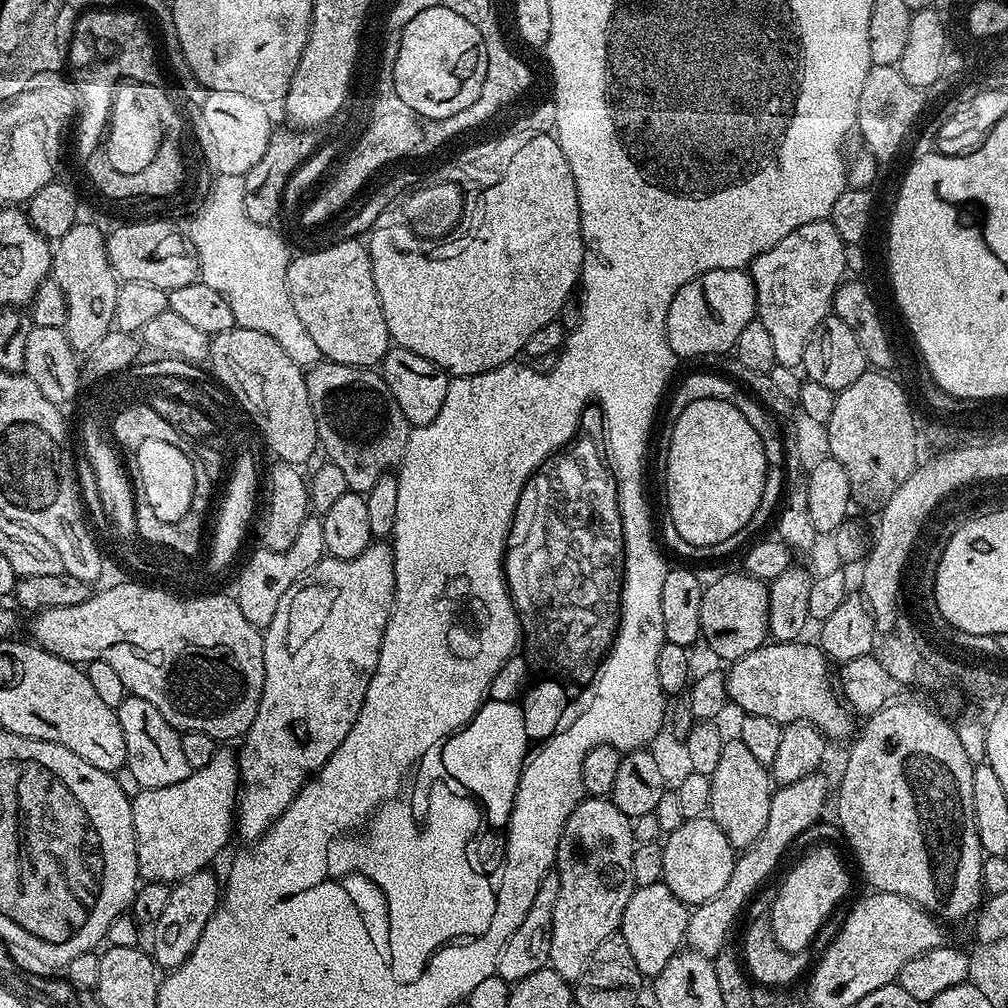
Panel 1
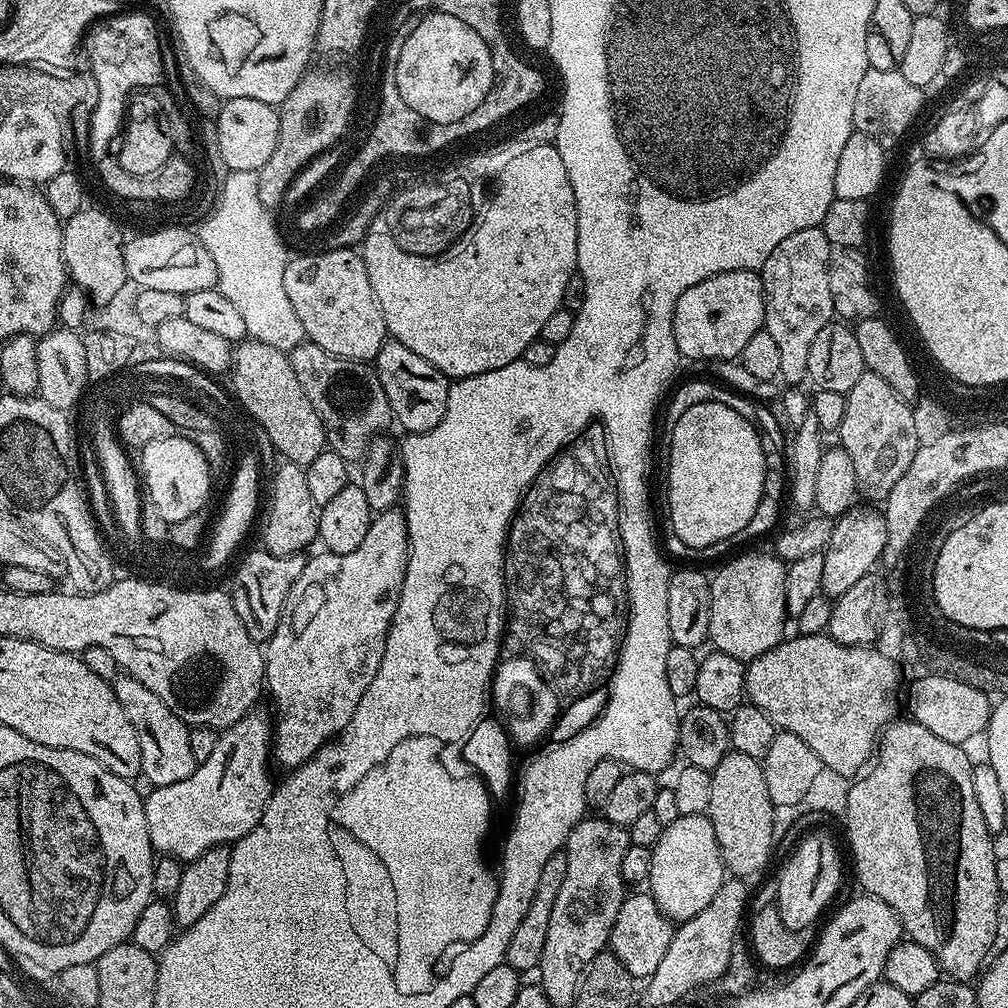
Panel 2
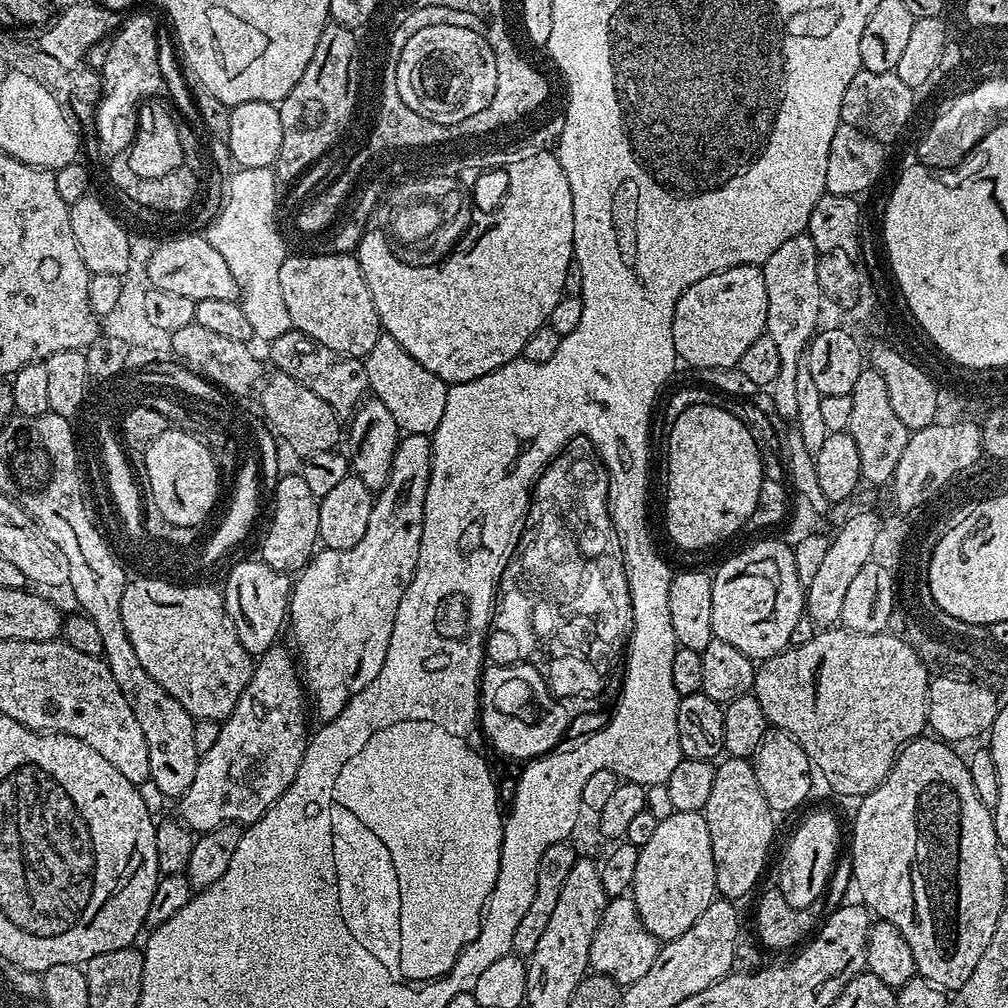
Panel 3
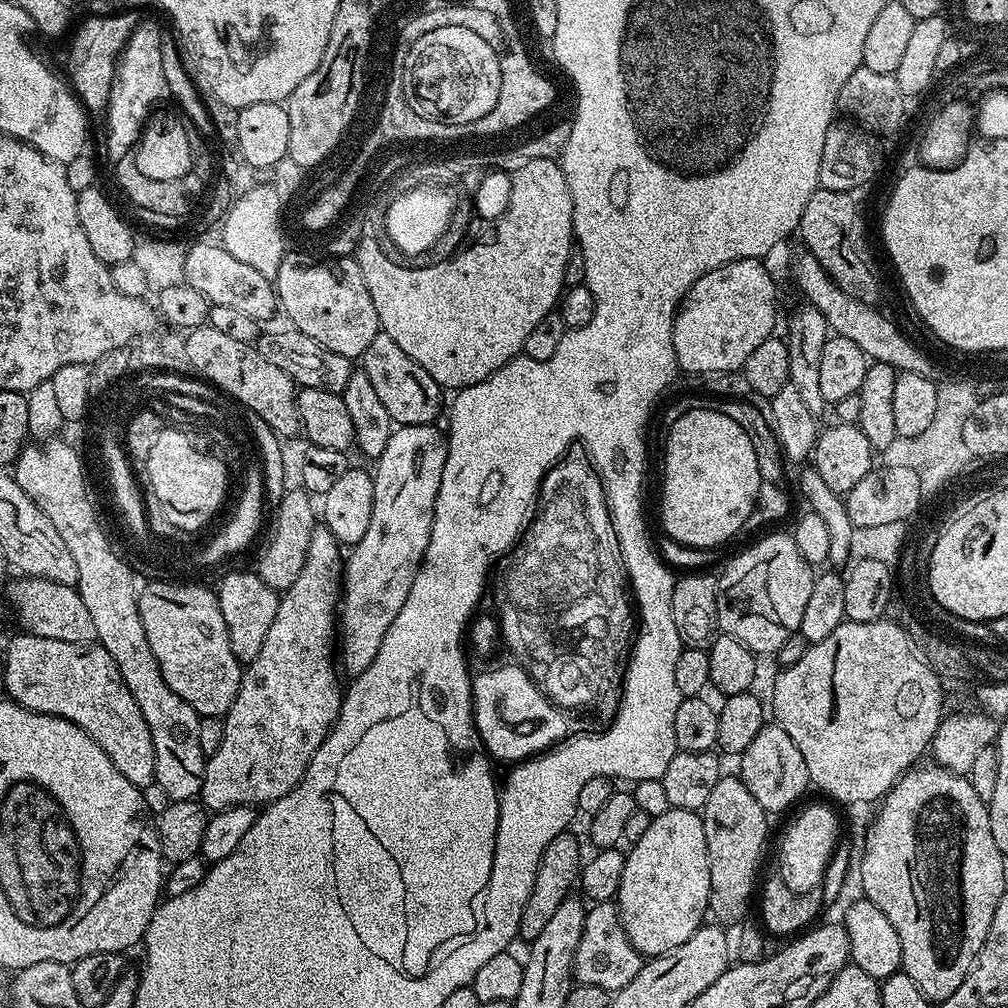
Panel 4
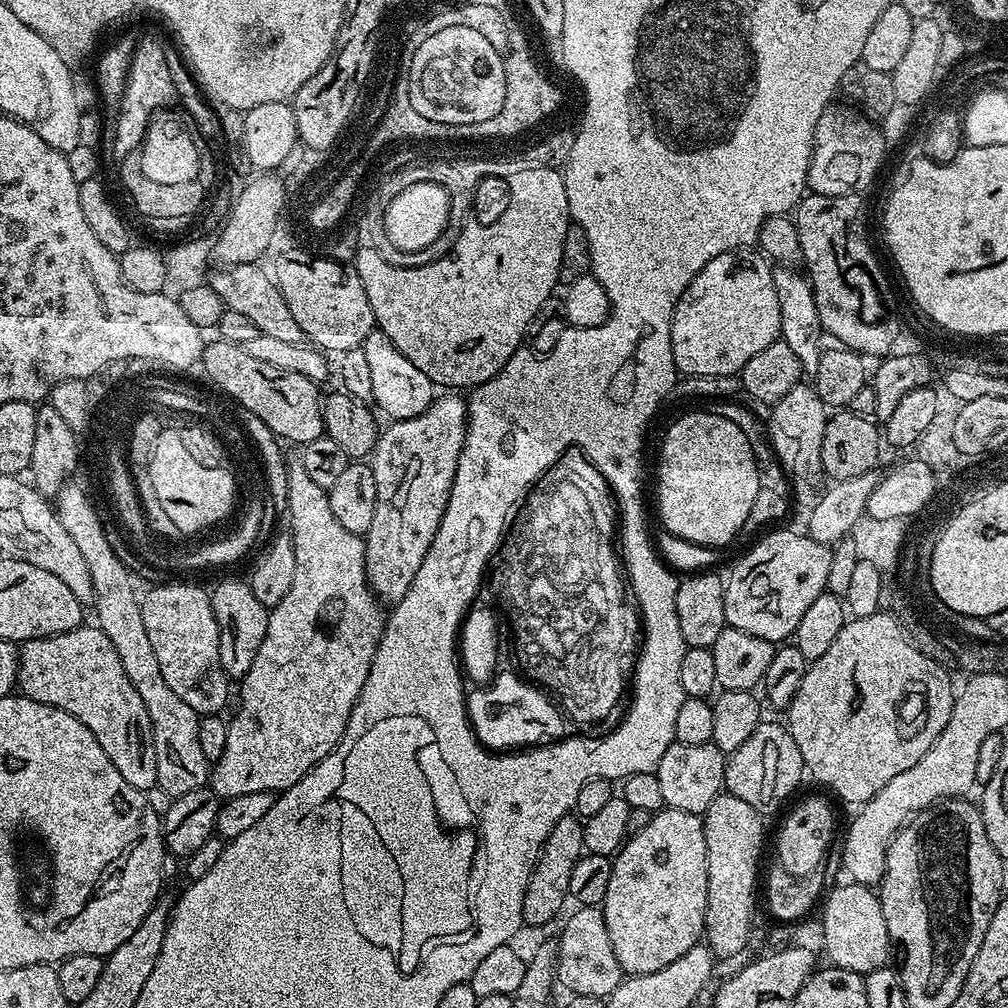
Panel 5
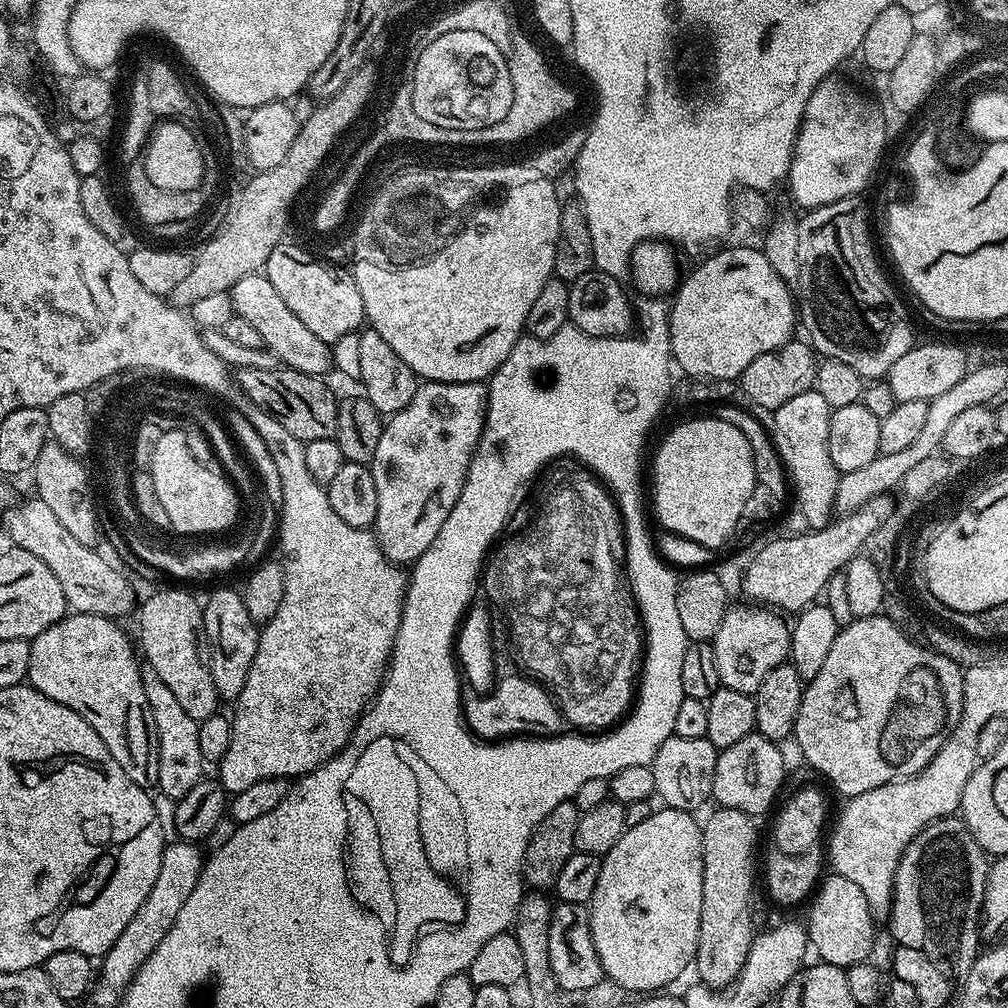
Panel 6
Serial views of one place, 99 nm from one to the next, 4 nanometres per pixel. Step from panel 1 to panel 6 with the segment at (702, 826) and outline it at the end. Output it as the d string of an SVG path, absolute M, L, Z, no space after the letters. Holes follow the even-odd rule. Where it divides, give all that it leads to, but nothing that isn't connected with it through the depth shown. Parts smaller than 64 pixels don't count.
M667 806L654 810L646 822L638 822L638 826L625 828L622 838L610 846L610 850L602 858L602 870L598 873L598 887L592 895L592 903L588 909L590 914L590 934L594 934L594 950L598 950L598 958L604 967L604 975L624 988L628 994L652 994L664 990L671 980L676 980L684 971L689 971L690 965L696 958L698 946L698 930L702 922L702 870L704 855L702 854L702 824L690 812Z

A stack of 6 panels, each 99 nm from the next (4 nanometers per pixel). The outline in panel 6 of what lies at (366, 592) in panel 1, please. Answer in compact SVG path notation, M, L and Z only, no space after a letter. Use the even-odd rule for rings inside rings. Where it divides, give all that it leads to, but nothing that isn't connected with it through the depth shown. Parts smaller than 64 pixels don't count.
M430 380L421 383L416 389L414 398L410 400L410 406L398 410L385 423L382 438L378 438L378 450L374 450L374 458L371 462L372 477L374 486L378 486L378 514L374 525L374 535L376 541L380 543L380 548L388 557L390 564L397 566L411 566L438 538L438 530L442 530L442 522L450 518L450 510L454 510L454 502L462 494L462 486L468 480L468 467L472 461L472 456L476 453L476 447L480 444L480 438L484 435L484 416L488 412L488 389L483 383L462 382L461 384L443 384L437 380Z

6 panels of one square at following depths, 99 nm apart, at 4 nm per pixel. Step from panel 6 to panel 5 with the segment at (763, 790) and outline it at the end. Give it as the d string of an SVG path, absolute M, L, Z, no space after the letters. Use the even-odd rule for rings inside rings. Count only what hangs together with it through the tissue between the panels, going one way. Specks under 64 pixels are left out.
M761 722L738 750L727 753L726 759L724 786L727 795L750 802L750 806L762 814L774 811L799 786L800 775L803 777L806 772L802 754L783 723Z

